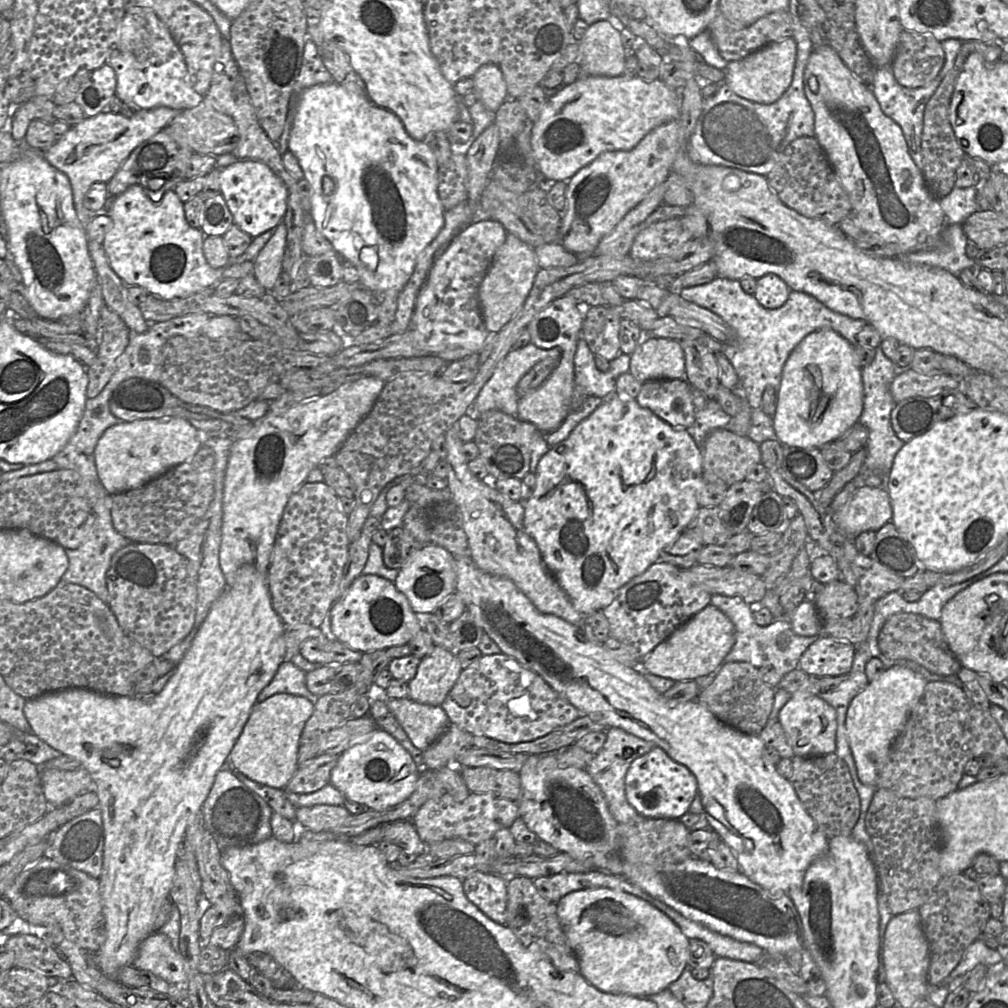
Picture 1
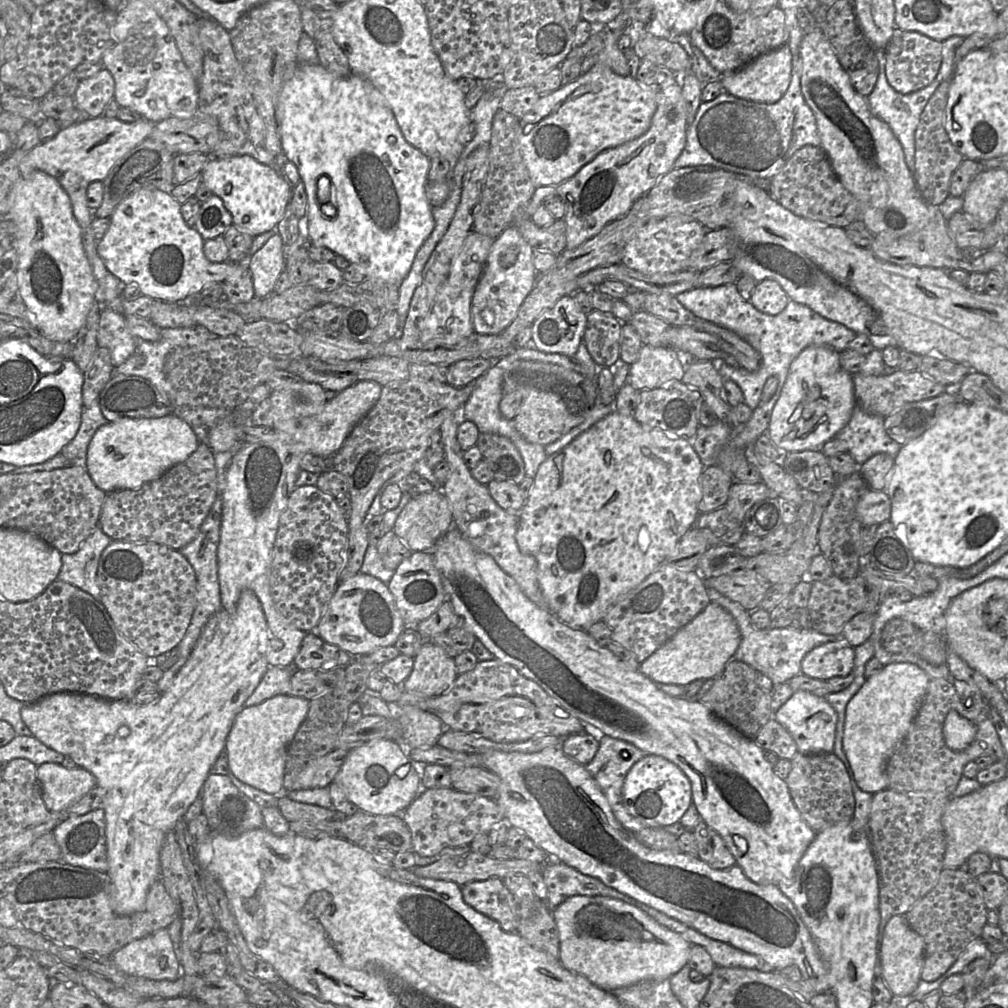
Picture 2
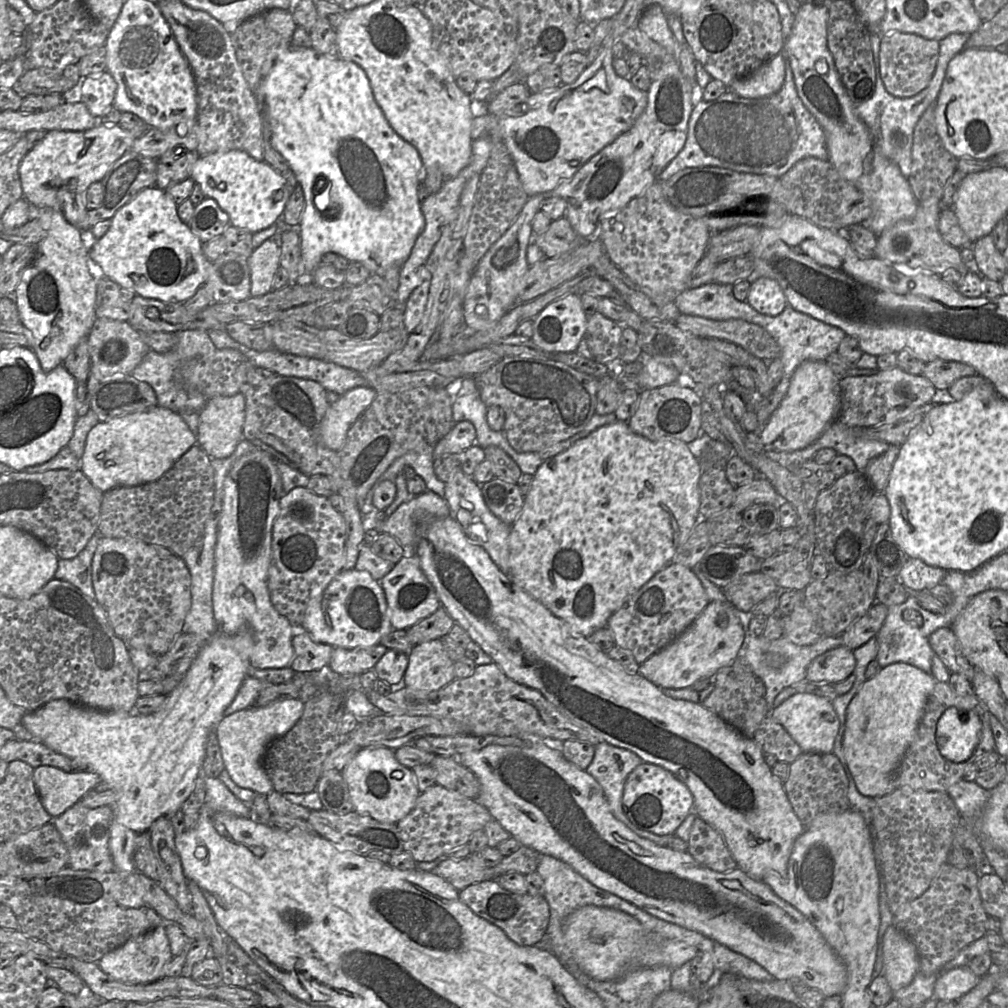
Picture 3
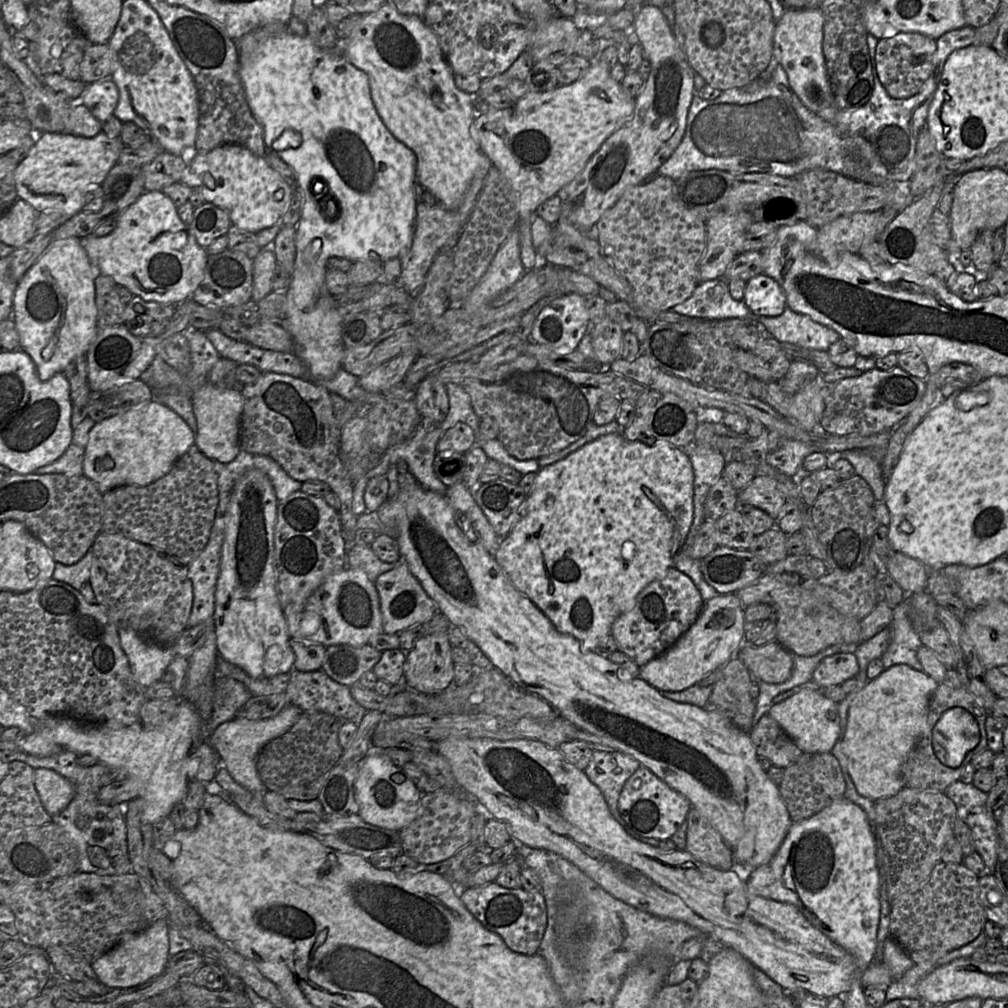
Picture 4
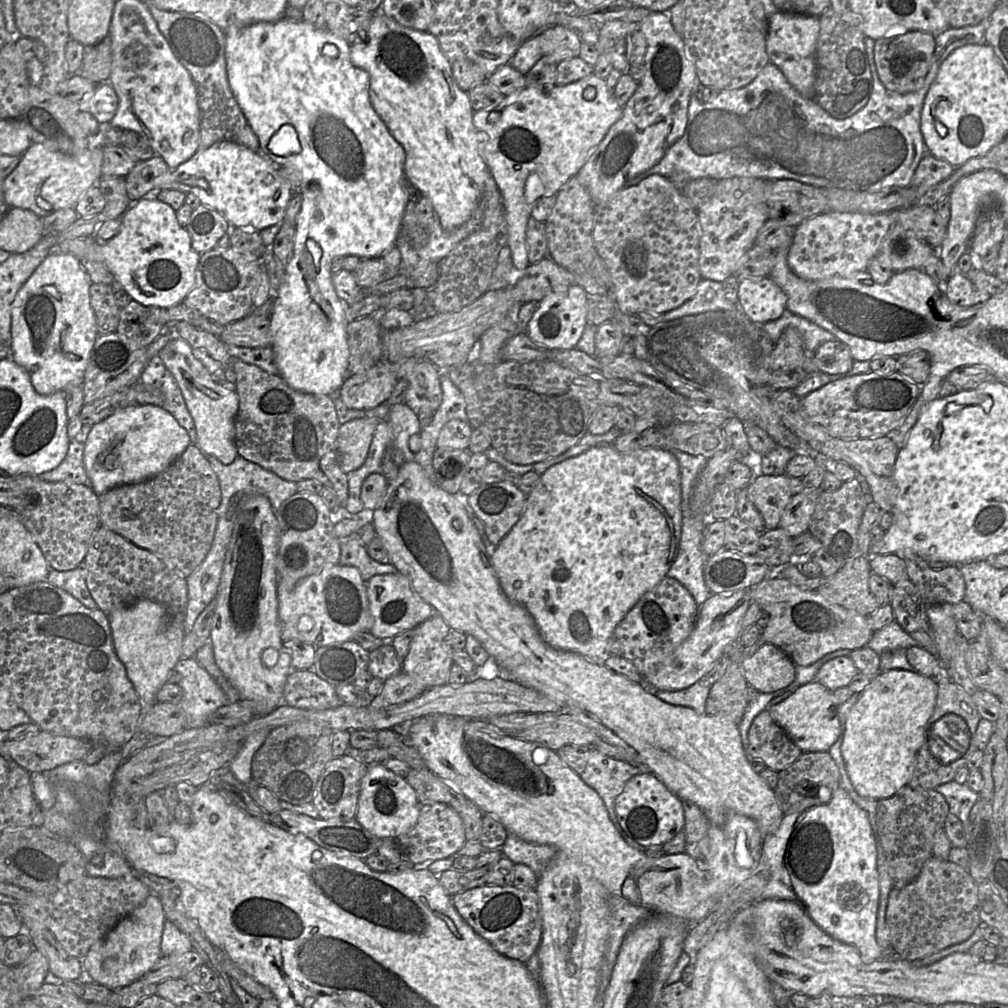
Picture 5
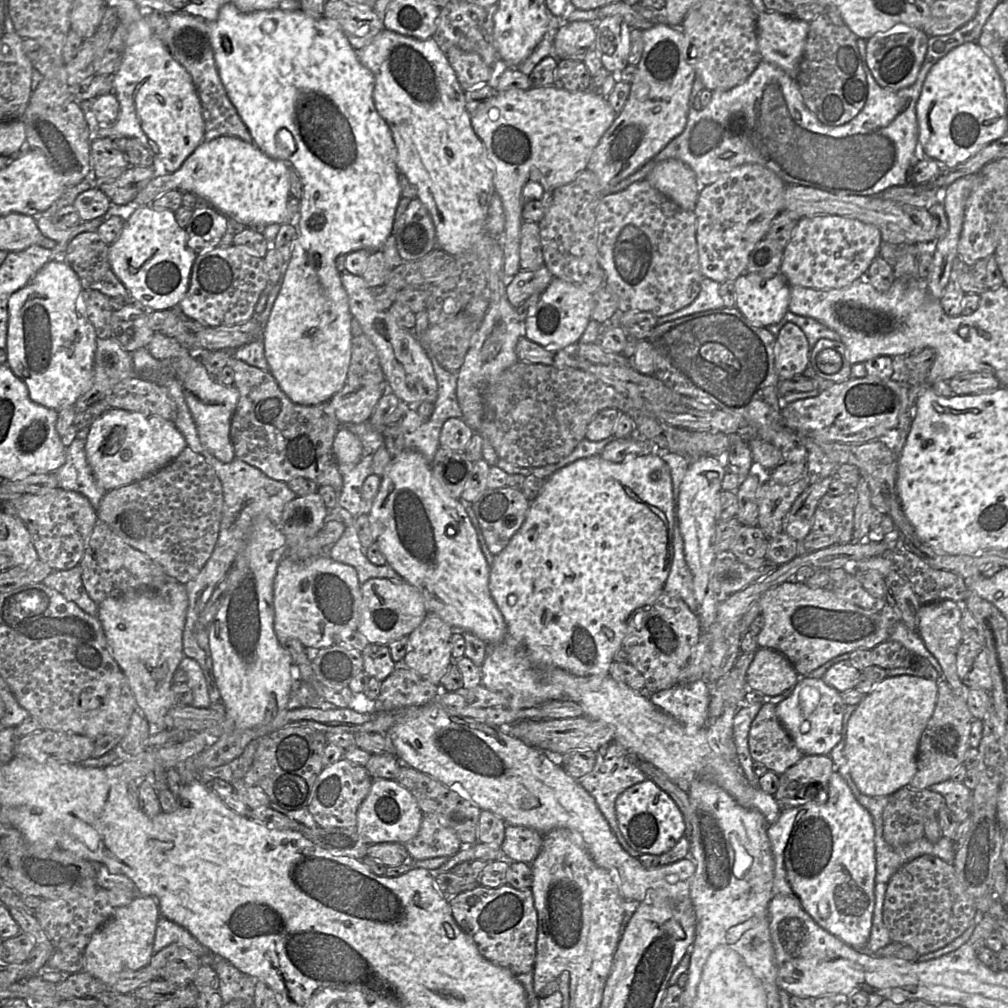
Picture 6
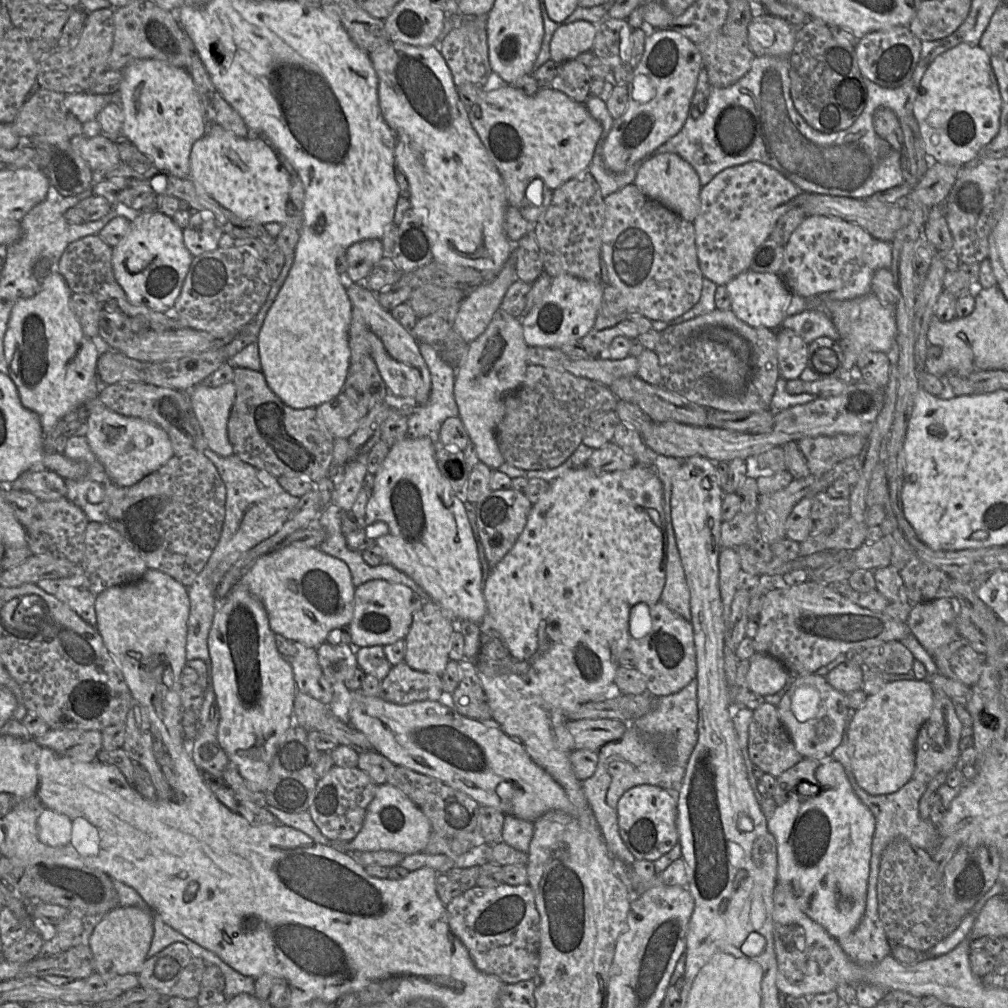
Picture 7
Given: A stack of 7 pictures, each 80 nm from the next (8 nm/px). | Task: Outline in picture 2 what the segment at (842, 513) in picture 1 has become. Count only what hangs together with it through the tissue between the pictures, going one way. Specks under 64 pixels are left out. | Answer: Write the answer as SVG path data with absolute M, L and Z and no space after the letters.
M867 488L856 506L857 518L862 526L879 526L890 519L891 502L885 490Z

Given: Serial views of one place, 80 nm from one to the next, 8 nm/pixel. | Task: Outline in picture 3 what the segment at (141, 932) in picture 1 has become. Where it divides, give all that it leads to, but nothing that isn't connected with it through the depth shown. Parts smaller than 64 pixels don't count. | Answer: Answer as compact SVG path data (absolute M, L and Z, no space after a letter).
M218 630L201 649L179 685L165 695L163 706L150 715L101 711L66 699L55 699L34 711L26 712L22 717L23 726L33 735L34 740L69 758L84 761L88 770L116 789L117 801L111 805L113 820L109 837L109 849L115 868L113 871L125 875L136 871L134 852L137 836L149 832L157 820L170 819L192 793L195 780L201 775L207 737L223 718L224 711L234 700L243 680L249 677L253 646L254 641L249 634L228 636Z

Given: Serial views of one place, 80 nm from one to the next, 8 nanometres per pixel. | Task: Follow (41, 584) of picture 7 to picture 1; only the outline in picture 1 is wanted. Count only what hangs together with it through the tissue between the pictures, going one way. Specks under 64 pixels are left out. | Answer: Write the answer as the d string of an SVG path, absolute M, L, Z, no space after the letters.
M106 494L98 500L93 525L80 546L72 550L65 549L68 558L68 568L61 579L62 582L73 583L87 588L105 604L108 604L106 573L111 559L118 550L131 543L113 527L110 512L111 496L110 494Z

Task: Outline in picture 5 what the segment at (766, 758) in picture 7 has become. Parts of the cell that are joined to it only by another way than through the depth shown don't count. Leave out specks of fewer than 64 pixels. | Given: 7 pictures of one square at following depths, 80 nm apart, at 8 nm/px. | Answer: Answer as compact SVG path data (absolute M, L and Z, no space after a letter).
M769 709L760 712L748 731L747 755L762 760L767 768L780 772L794 763L802 751L772 719Z

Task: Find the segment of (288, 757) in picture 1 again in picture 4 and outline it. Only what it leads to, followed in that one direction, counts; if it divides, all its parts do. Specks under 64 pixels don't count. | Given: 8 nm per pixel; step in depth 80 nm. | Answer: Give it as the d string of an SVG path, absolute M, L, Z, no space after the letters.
M292 704L284 707L276 716L264 720L248 720L241 717L221 723L211 734L209 743L221 759L221 766L226 767L231 777L241 786L253 792L264 793L267 788L256 769L256 758L262 747L286 731L300 717L302 711Z

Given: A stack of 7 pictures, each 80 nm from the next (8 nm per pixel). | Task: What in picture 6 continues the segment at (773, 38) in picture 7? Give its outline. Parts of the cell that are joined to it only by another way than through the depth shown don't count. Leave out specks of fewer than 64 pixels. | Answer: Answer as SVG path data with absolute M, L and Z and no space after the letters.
M775 11L757 16L757 42L762 60L785 71L795 80L803 55L809 22Z

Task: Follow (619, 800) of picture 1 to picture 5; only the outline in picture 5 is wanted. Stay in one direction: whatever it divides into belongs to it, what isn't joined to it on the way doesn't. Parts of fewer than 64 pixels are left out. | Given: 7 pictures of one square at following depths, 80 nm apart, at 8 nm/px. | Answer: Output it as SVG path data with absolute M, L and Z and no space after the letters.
M593 748L587 767L581 774L582 780L594 789L603 800L609 817L620 834L625 832L616 817L615 800L622 793L626 783L640 772L639 767L609 757Z

